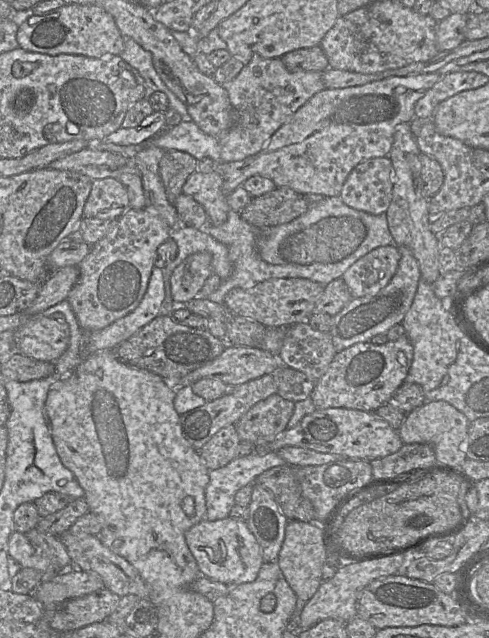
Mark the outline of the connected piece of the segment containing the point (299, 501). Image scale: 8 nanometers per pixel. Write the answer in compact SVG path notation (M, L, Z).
M285 463L261 473L255 483L267 488L274 496L281 512L288 520L315 522L311 501L303 495L296 478L296 467Z

